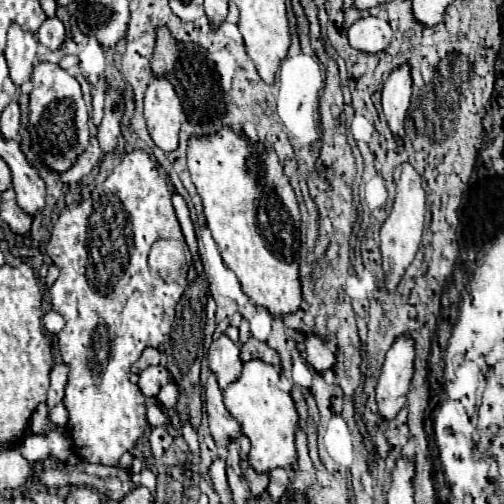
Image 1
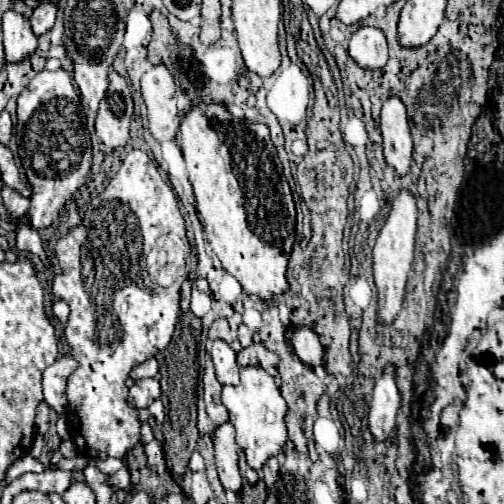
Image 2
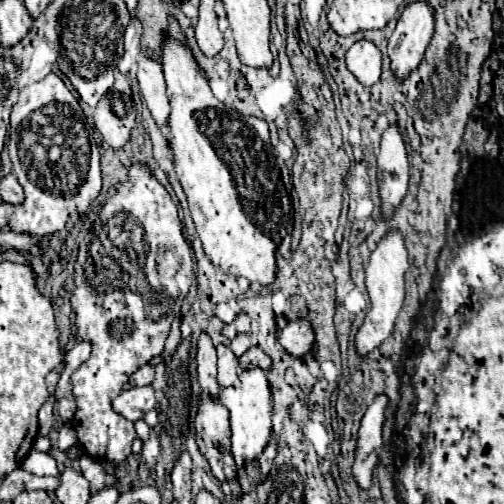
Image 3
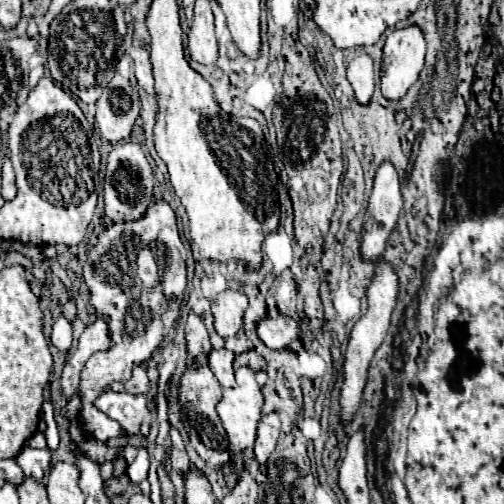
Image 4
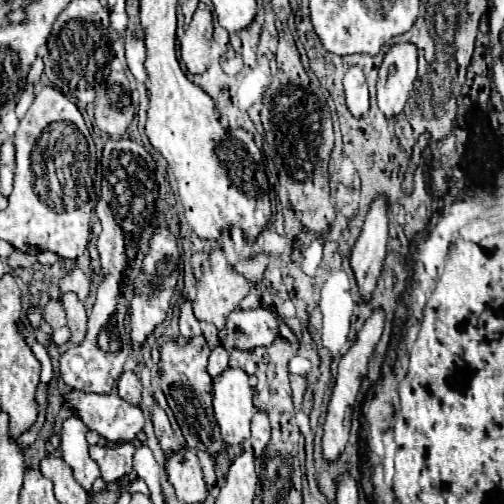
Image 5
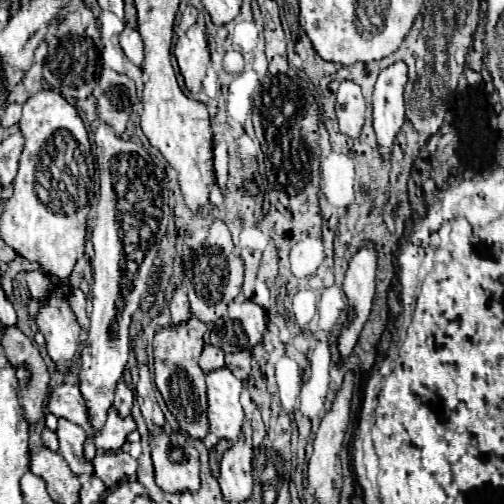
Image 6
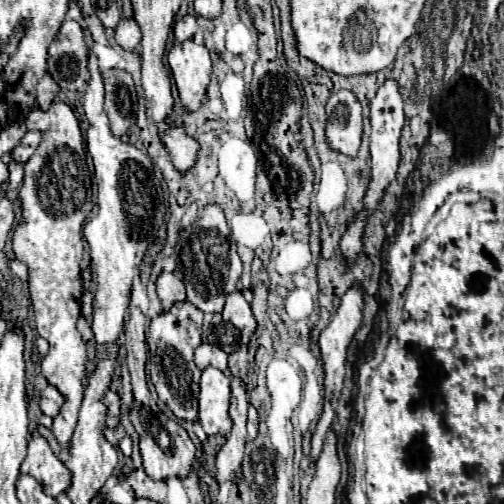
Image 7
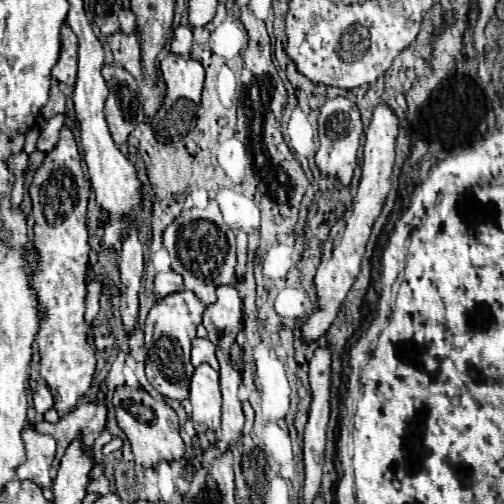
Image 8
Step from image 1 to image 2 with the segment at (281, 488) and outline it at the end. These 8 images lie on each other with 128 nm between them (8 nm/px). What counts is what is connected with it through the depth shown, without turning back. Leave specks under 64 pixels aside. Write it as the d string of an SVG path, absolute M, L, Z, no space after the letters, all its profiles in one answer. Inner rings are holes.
M270 458L270 460L264 464L264 468L262 468L262 478L264 478L264 482L266 482L268 488L274 486L274 482L276 482L276 478L278 478L278 470L280 470L280 464L278 464L276 458Z

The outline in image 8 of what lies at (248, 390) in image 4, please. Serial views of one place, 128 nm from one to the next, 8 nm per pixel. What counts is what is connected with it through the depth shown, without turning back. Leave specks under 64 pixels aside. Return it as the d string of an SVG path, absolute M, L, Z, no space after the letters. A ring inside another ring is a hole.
M202 364L196 368L190 382L190 404L192 404L192 422L198 432L218 430L220 428L220 378L214 368Z

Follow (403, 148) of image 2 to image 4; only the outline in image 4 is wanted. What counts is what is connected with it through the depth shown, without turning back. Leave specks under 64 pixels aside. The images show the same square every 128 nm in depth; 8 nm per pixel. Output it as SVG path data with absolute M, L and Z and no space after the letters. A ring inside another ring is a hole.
M382 162L376 170L374 190L370 194L368 210L364 216L362 232L362 256L366 260L378 260L386 248L388 236L396 226L402 210L402 192L398 172L392 162Z

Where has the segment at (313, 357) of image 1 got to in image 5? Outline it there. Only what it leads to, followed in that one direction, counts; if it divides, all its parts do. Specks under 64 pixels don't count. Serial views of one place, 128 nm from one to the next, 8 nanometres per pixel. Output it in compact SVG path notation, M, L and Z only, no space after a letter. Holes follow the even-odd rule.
M236 310L220 332L224 348L270 346L278 336L278 322L270 310Z

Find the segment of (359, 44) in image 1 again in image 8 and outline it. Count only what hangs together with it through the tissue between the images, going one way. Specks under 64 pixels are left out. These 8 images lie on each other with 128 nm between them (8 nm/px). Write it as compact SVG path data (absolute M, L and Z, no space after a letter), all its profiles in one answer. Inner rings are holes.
M336 96L336 98L326 100L324 106L320 108L318 132L320 132L320 146L316 152L316 164L320 172L328 176L338 176L338 180L344 186L350 184L352 172L356 168L356 150L362 136L362 120L360 120L358 106L346 96Z

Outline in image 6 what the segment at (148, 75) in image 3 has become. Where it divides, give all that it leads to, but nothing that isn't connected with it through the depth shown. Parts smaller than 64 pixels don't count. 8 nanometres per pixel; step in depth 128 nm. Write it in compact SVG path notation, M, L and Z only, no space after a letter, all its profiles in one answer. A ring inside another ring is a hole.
M126 28L120 34L120 46L124 50L124 54L128 56L128 60L136 66L142 66L144 60L144 46L142 46L142 38L138 34L138 30L134 28Z

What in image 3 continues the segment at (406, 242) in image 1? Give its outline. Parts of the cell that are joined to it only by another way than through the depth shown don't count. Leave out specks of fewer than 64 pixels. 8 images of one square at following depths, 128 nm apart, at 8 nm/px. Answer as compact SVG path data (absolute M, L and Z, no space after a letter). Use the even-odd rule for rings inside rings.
M390 230L384 234L384 238L378 242L376 250L370 256L370 262L366 266L366 288L372 300L372 308L366 314L366 320L362 328L356 334L356 350L358 354L366 356L376 346L380 346L394 330L394 322L398 318L398 312L404 304L404 274L408 270L408 250L404 244L404 236L400 230Z

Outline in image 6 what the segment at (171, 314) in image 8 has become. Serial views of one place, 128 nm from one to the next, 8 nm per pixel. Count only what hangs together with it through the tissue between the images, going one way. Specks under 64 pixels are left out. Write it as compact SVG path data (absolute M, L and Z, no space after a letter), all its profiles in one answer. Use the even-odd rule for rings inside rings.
M190 318L188 324L182 326L168 326L162 328L154 336L154 370L156 370L156 386L172 412L178 420L180 428L194 440L204 440L208 434L208 402L206 402L206 384L204 372L198 366L198 358L204 350L204 332L206 324Z

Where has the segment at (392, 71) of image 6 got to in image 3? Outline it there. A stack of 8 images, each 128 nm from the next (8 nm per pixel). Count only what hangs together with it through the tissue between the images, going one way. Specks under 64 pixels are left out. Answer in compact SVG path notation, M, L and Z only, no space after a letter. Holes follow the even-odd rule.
M410 2L388 42L388 56L398 78L406 78L418 68L426 46L434 36L434 8L428 2Z

